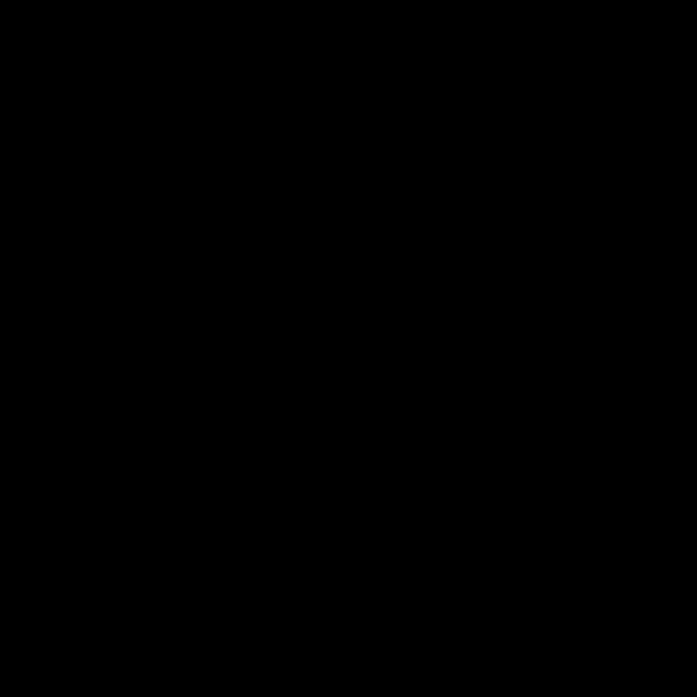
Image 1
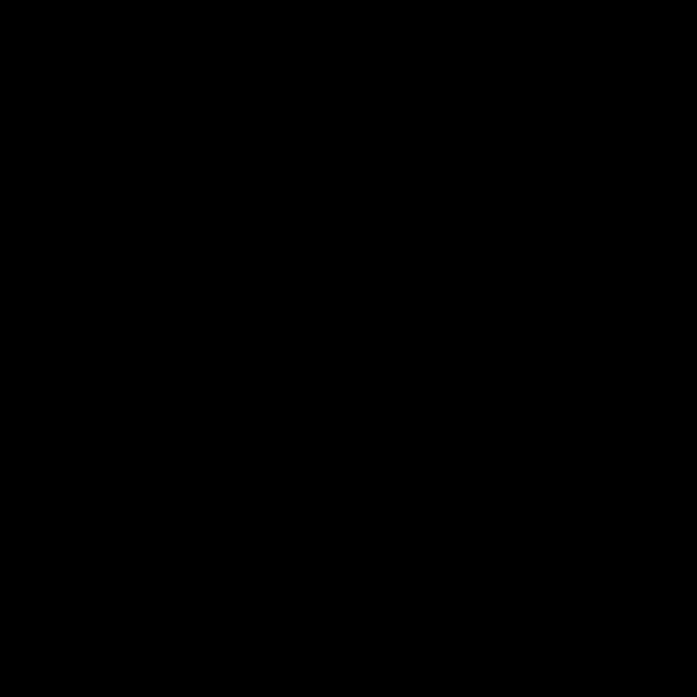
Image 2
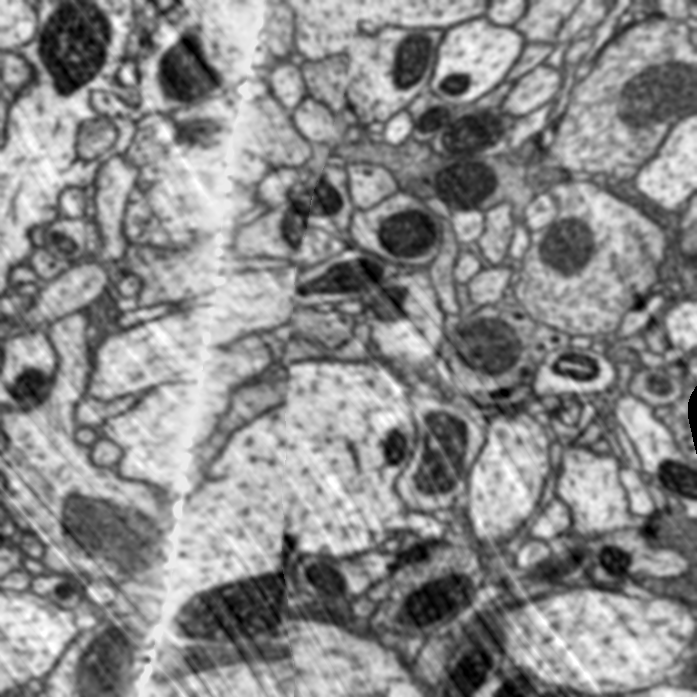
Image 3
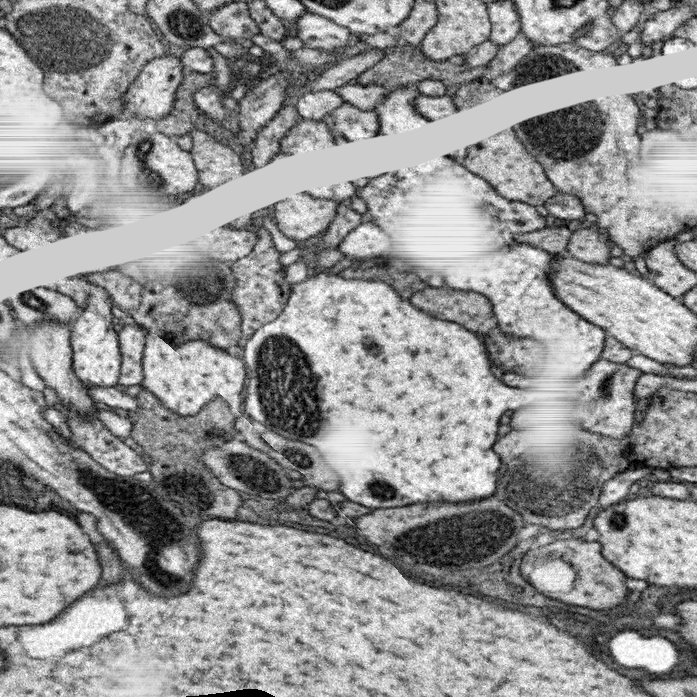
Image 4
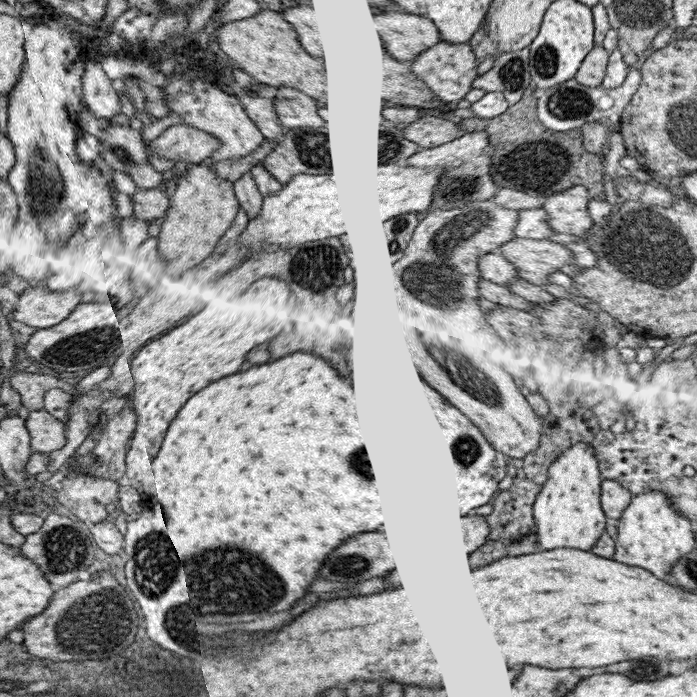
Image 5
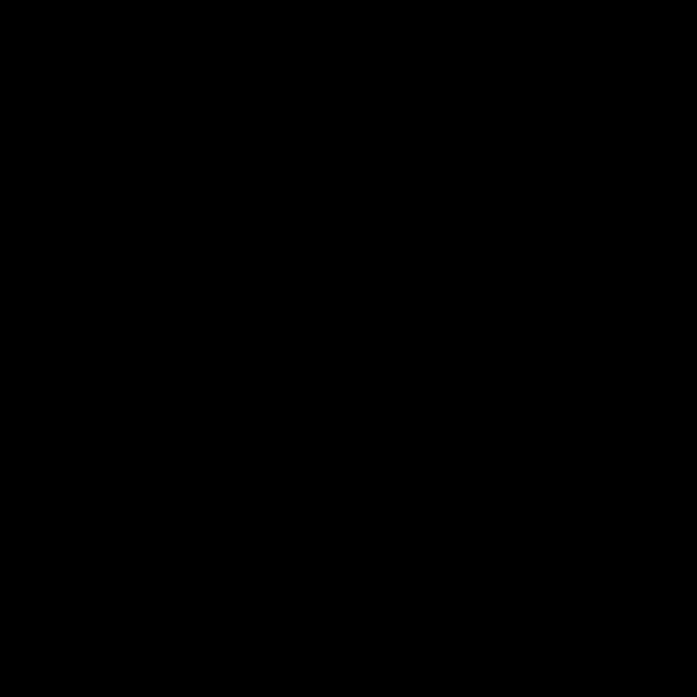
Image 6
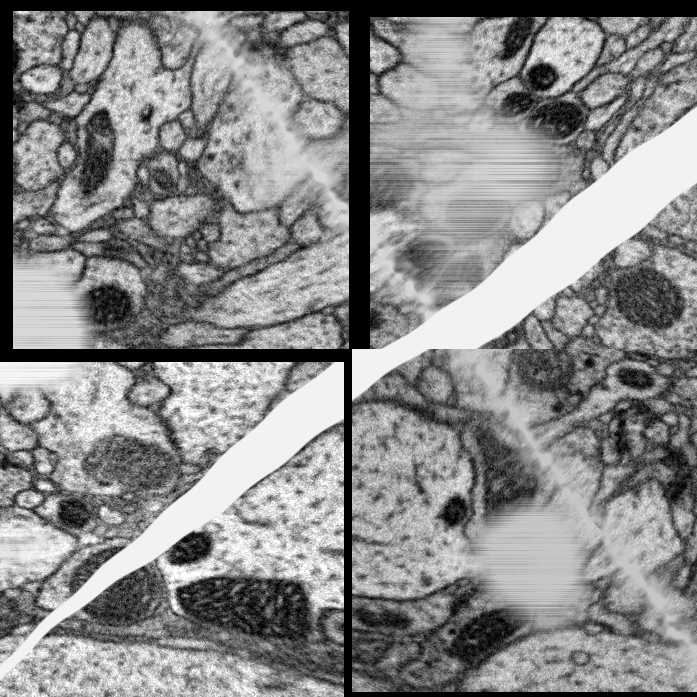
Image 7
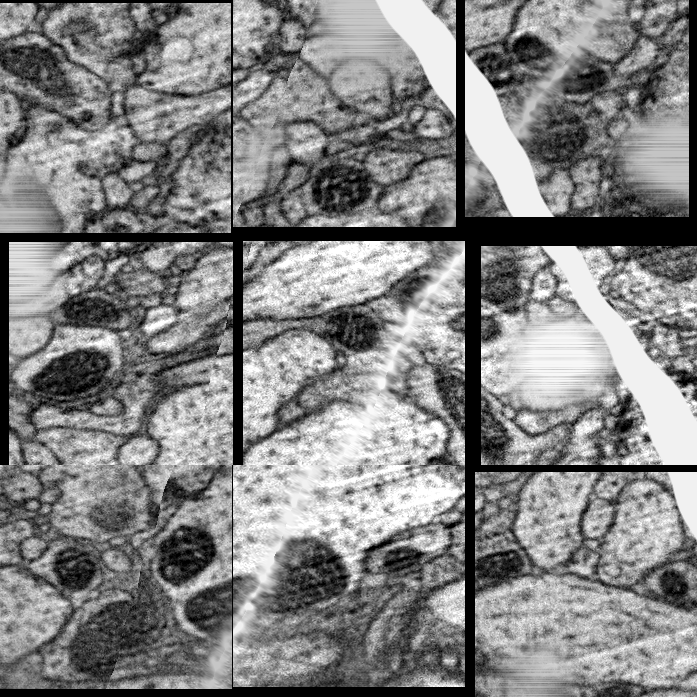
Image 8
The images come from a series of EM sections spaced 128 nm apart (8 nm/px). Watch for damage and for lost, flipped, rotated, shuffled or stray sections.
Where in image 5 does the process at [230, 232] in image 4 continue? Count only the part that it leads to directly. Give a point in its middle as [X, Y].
[538, 256]

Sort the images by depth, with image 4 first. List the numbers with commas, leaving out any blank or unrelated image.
4, 3, 7, 8, 5

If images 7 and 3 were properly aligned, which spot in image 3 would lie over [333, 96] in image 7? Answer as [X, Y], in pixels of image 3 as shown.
[268, 152]

